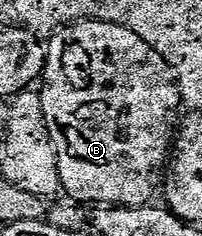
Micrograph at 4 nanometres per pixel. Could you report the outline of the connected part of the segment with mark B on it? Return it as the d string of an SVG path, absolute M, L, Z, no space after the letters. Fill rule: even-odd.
M74 20L63 30L58 30L50 38L50 46L45 47L45 66L40 77L40 97L42 111L44 112L44 124L48 128L50 142L56 152L56 164L58 165L58 180L63 191L67 190L78 202L94 202L98 206L144 206L147 205L150 193L154 190L154 166L167 161L172 150L172 127L175 125L174 113L180 107L178 97L178 83L174 81L174 74L170 66L136 32L128 28L118 26L114 22L99 22L97 20Z

